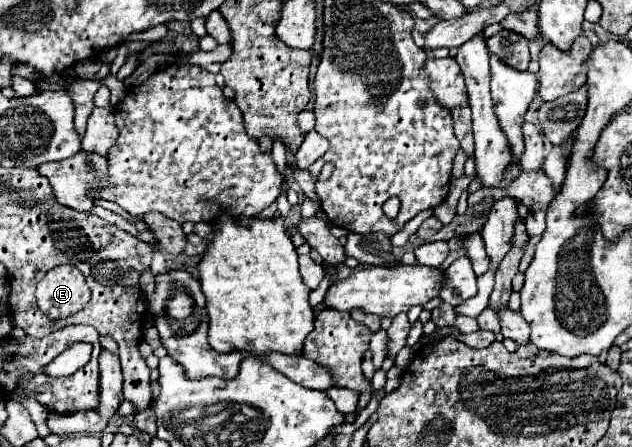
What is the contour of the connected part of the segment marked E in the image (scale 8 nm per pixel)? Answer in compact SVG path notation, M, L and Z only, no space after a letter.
M64 264L48 271L46 279L42 279L36 285L36 299L38 299L38 307L42 309L42 313L46 313L50 319L64 319L64 317L78 313L90 301L90 289L80 269L72 264Z

